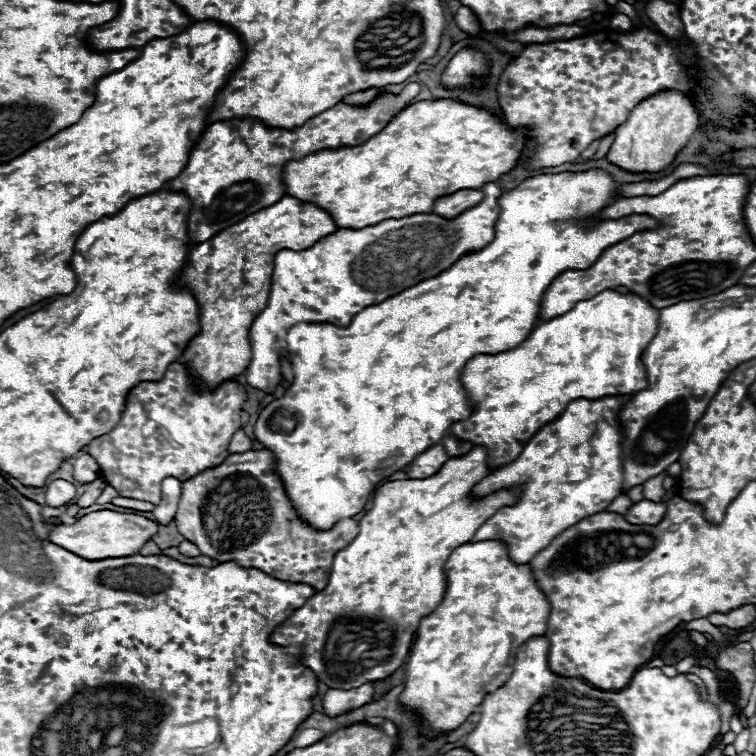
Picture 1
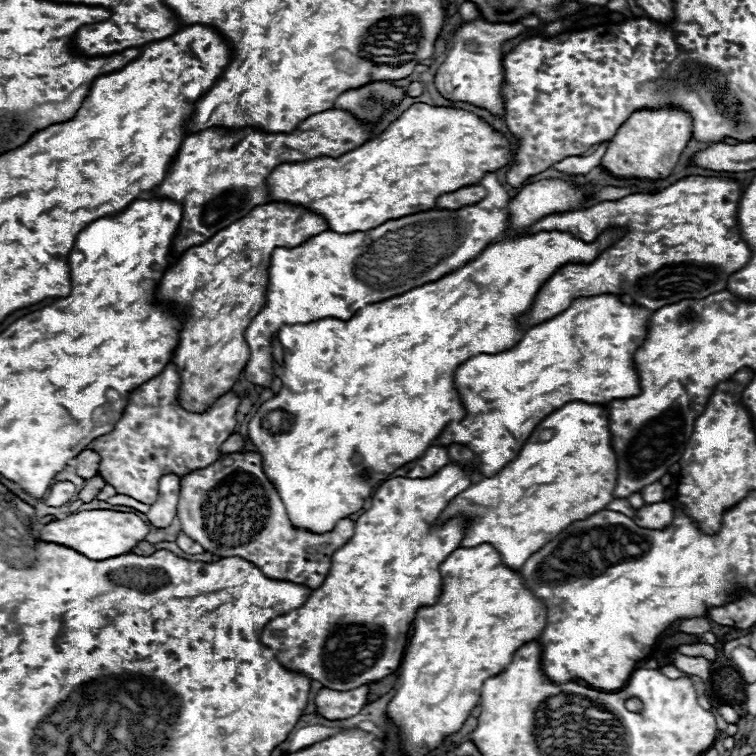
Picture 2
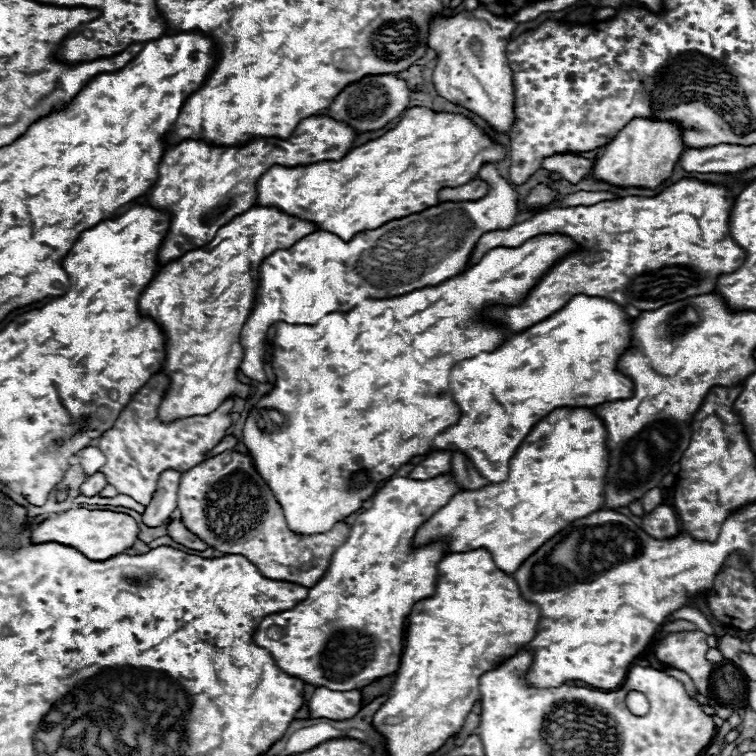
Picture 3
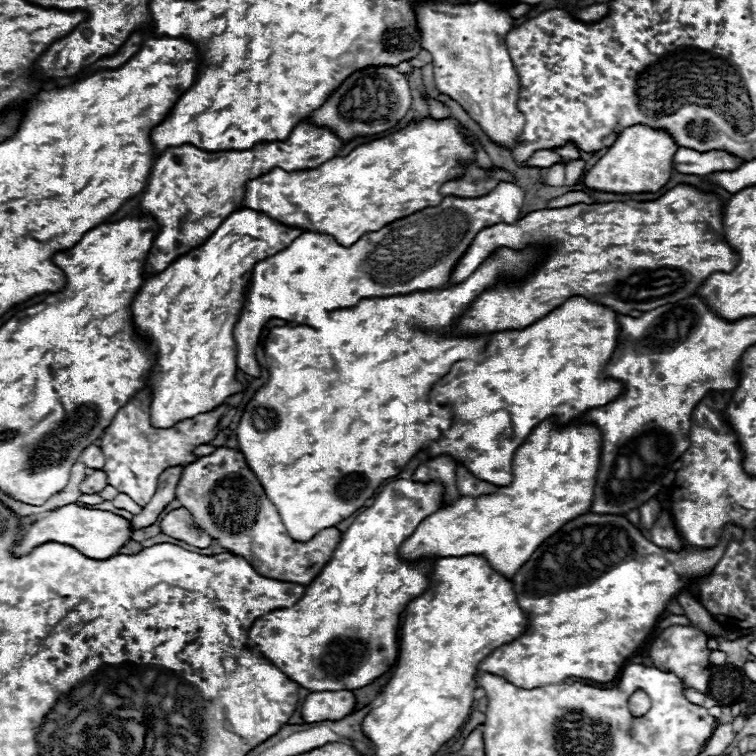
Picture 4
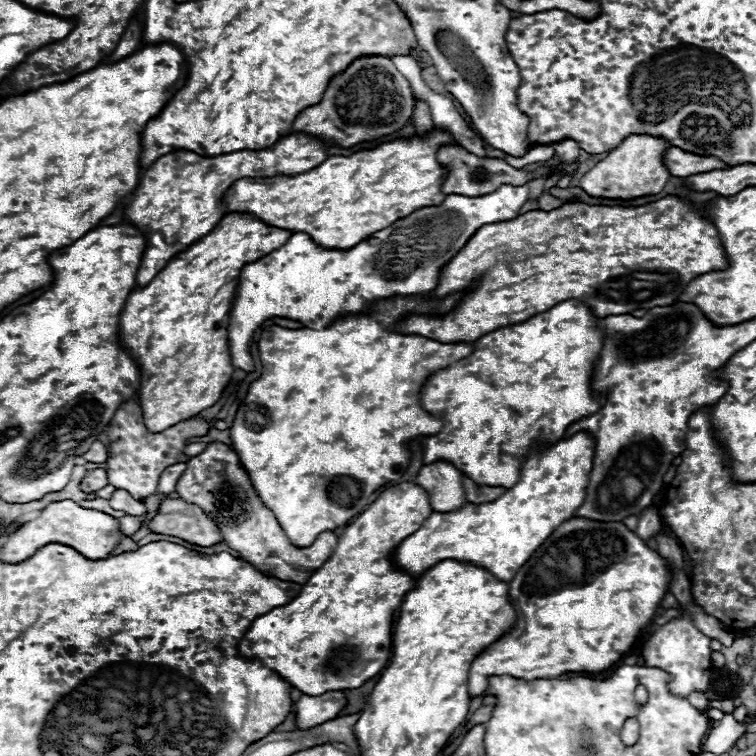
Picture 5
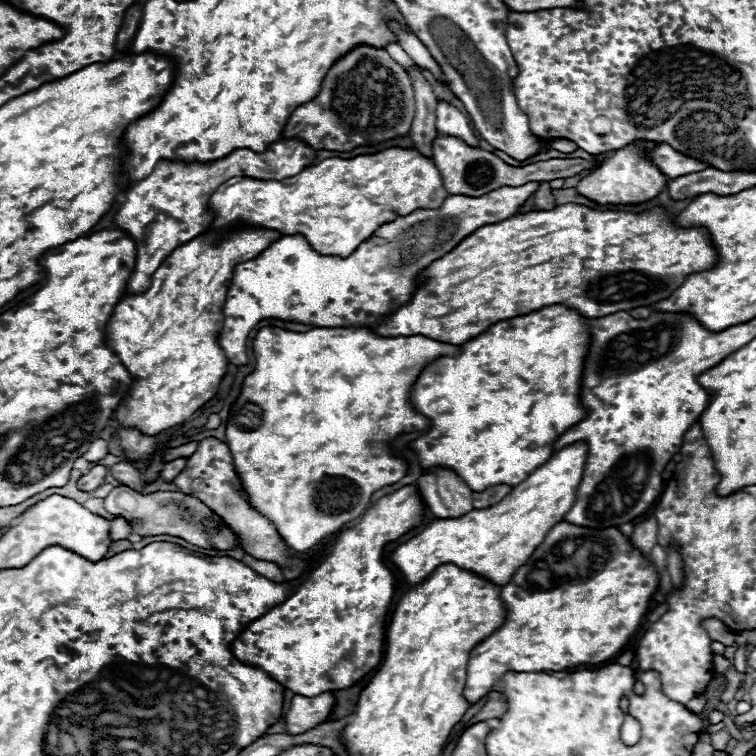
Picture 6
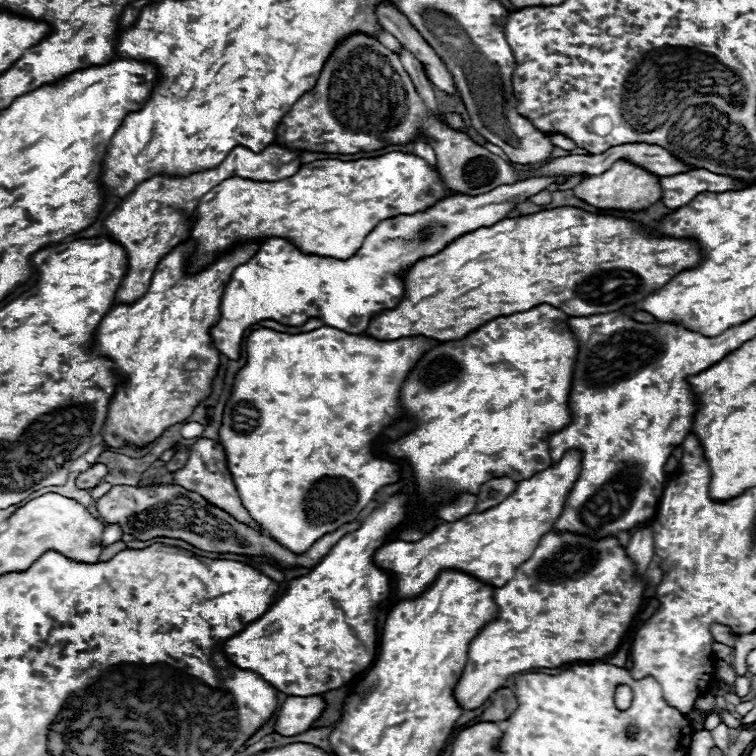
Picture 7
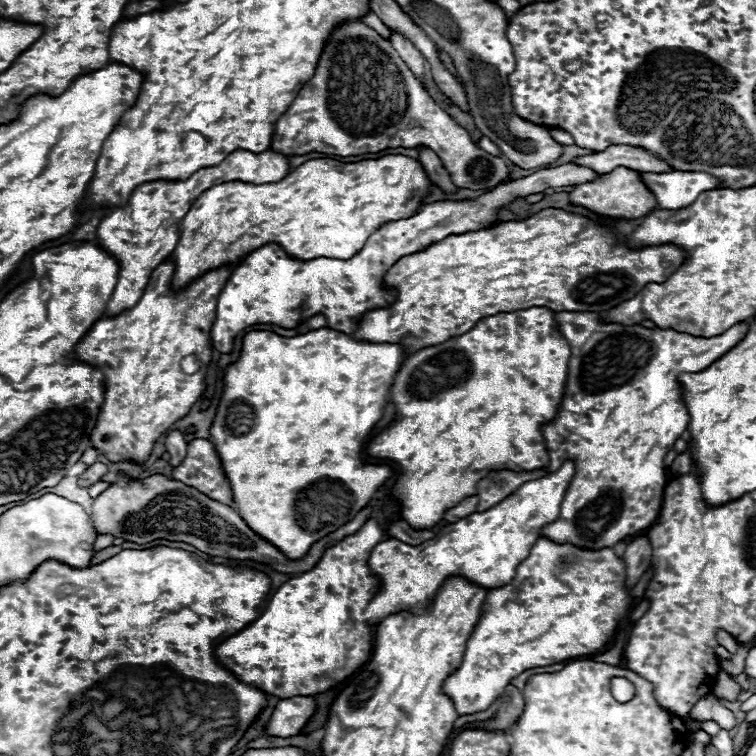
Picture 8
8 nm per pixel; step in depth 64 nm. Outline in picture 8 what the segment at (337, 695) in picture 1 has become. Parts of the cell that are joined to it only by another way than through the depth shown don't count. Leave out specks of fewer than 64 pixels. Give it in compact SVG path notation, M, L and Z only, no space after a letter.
M294 696L288 700L280 700L268 720L268 726L264 728L264 734L278 736L278 738L290 738L296 736L308 718L314 714L314 700L310 696Z

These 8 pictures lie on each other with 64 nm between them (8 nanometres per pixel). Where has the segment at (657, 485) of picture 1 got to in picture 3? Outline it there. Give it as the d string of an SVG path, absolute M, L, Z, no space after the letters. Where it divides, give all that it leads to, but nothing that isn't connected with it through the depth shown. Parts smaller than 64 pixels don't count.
M652 488L652 492L646 492L644 498L642 498L642 508L644 508L646 514L650 514L660 504L662 504L662 492L660 492L660 488Z

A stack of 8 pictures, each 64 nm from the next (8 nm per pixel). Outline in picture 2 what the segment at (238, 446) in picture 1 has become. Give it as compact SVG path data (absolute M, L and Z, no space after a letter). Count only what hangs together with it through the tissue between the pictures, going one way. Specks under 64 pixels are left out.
M232 434L222 446L220 446L220 452L222 454L230 454L230 452L238 452L244 448L244 438L240 434Z

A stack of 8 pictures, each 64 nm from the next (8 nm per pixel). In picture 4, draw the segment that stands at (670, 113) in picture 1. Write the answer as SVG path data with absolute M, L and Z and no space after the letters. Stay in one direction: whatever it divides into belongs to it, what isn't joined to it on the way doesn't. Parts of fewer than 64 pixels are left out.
M644 126L626 128L616 144L606 150L606 154L584 174L582 182L590 190L614 192L614 194L640 194L658 192L672 174L672 156L678 144L662 130L652 130Z

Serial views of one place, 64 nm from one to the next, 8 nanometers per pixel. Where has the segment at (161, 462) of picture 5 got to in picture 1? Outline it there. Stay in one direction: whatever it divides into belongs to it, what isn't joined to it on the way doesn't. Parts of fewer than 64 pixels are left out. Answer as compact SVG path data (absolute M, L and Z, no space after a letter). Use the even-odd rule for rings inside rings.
M172 362L160 382L158 380L142 382L130 390L128 400L126 400L126 410L122 412L120 422L112 428L112 432L94 438L86 446L86 452L96 458L98 466L100 466L100 476L110 486L114 486L120 496L144 500L144 502L150 502L156 506L162 496L160 484L164 478L174 476L180 482L184 482L206 468L214 468L228 456L228 442L230 442L232 434L240 428L240 412L242 412L244 402L246 402L246 392L236 382L226 382L212 394L196 394L188 384L184 366L178 362ZM146 420L154 420L166 432L166 436L160 432L144 436L142 426Z

